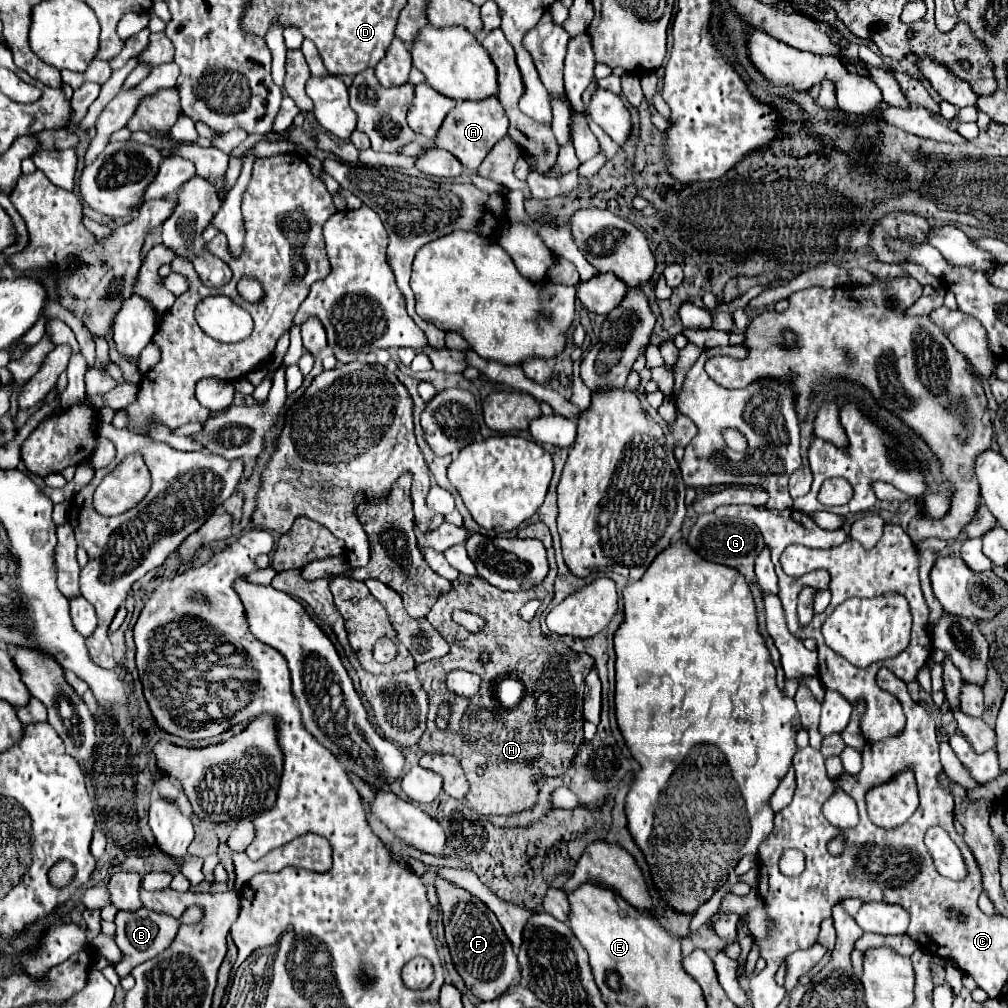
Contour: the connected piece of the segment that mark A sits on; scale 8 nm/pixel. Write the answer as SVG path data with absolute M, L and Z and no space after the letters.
M488 96L484 100L472 102L472 100L462 100L456 104L456 108L446 116L442 122L442 128L438 130L436 136L436 146L452 152L464 168L478 168L480 162L486 158L490 148L508 132L508 118L506 112L498 100L498 96Z

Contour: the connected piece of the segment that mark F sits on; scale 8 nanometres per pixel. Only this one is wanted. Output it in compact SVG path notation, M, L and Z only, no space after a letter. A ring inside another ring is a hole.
M436 878L436 892L442 906L444 916L444 932L446 942L452 954L452 962L462 976L464 984L476 998L482 1002L490 1002L500 998L510 986L520 984L520 966L516 956L512 954L512 944L506 938L500 922L494 912L474 910L474 896L442 878ZM472 910L472 912L466 912Z

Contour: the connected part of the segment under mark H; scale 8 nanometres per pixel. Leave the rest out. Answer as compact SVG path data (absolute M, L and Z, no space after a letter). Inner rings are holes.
M542 522L538 524L538 540L546 546L550 562L550 572L542 584L522 592L504 592L490 586L478 576L460 574L452 582L452 590L442 594L426 616L434 628L440 628L440 636L448 640L450 652L438 660L430 660L418 666L418 680L422 682L430 698L428 726L418 740L418 748L422 752L454 754L460 760L470 782L470 792L466 794L466 800L478 814L484 816L508 816L510 812L530 808L536 802L538 794L534 786L534 774L562 776L584 742L584 678L594 666L594 658L590 654L578 654L562 642L544 636L538 624L538 614L532 622L524 622L520 618L520 608L528 600L540 600L542 604L548 604L554 596L552 586L556 578L556 562L552 536L548 526ZM454 610L480 614L486 620L484 630L480 630L480 634L456 632L458 624L452 620ZM456 642L462 642L462 646L456 646ZM482 650L492 654L492 660L488 664L478 664L478 656ZM452 668L480 674L480 692L472 698L466 698L446 690L446 674ZM502 676L518 676L518 680L524 684L522 700L510 710L494 702L496 682L502 680ZM444 704L450 708L448 728L438 730L436 714ZM478 768L484 770L482 776L478 774Z

